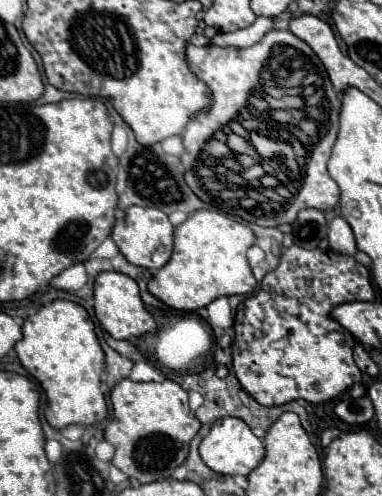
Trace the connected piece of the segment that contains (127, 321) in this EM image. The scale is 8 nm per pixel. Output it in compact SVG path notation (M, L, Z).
M103 271L101 275L95 277L93 291L95 291L95 317L113 339L131 339L141 337L143 333L155 333L155 321L151 313L145 311L145 305L139 297L139 287L131 277L115 271Z

